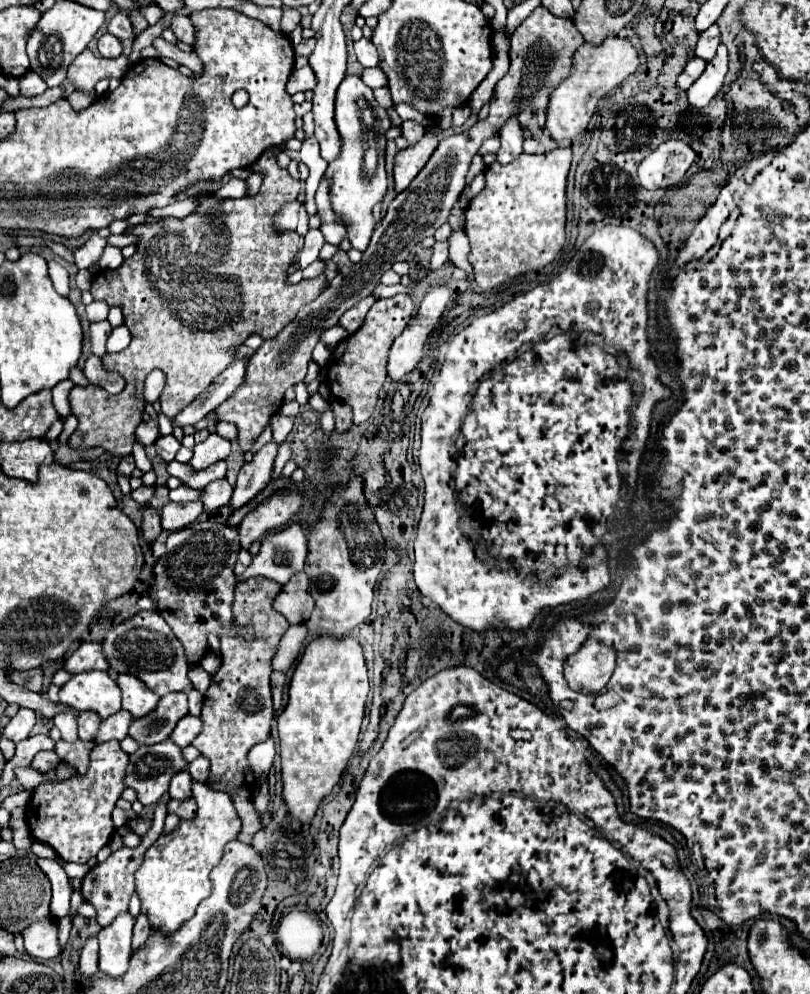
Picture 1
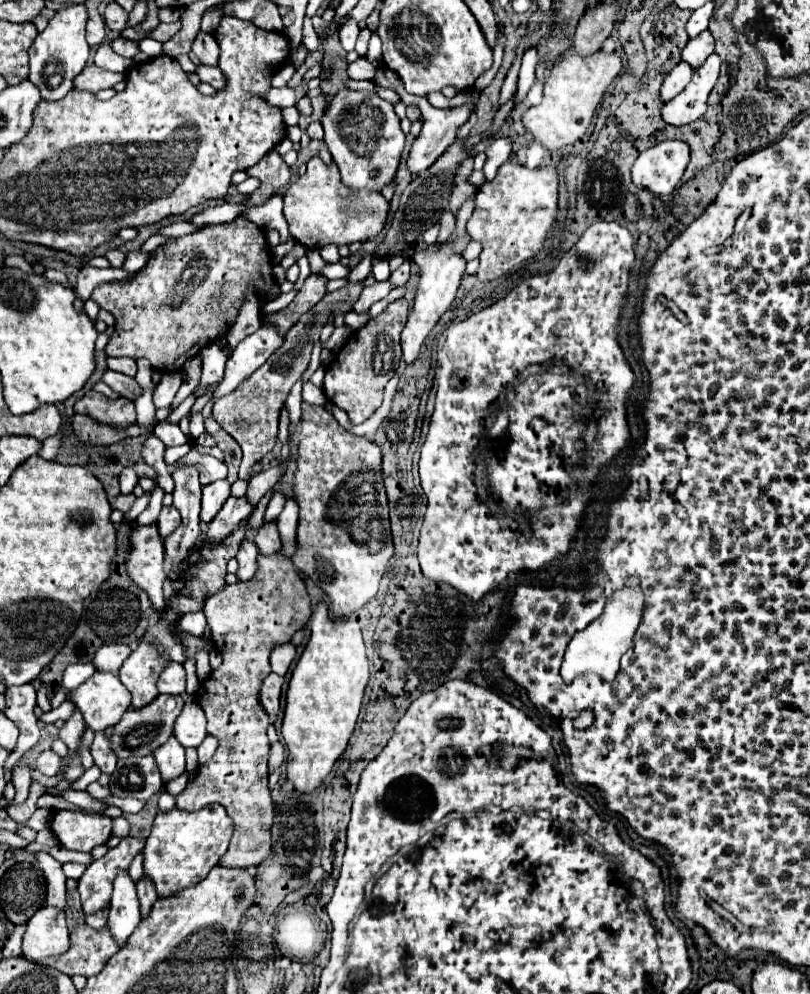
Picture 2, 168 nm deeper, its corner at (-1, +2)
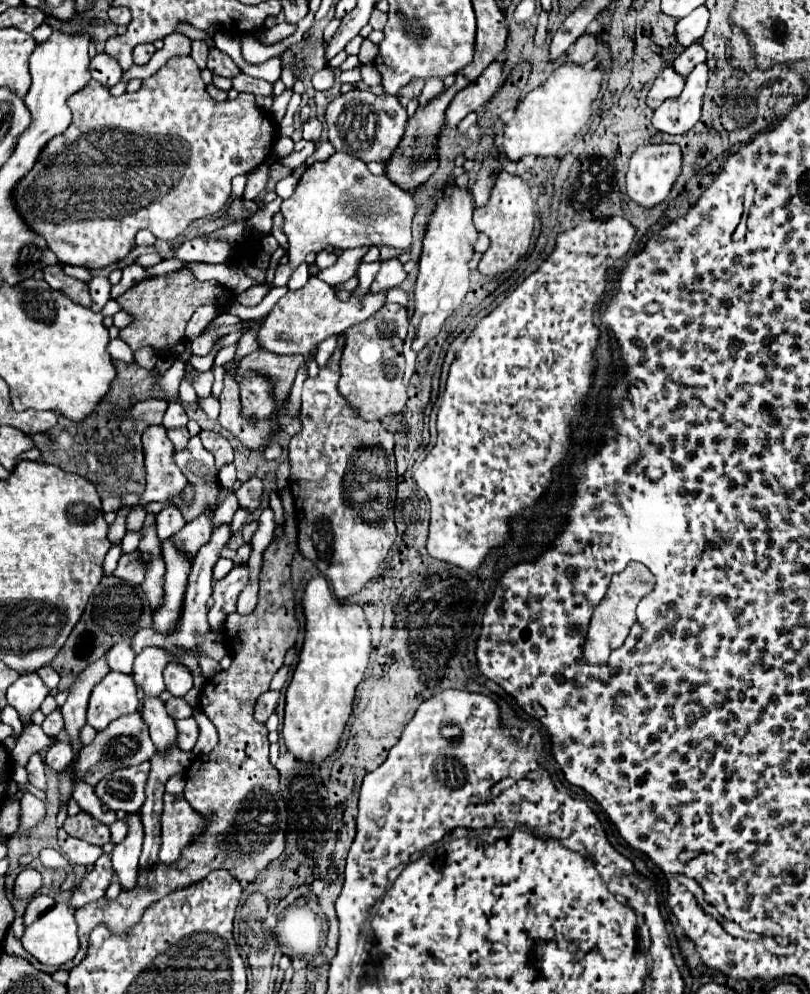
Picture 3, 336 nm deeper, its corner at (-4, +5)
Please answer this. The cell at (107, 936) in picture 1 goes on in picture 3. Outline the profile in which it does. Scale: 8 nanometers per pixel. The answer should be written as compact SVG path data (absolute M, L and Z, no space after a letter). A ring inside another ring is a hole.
M133 817L127 827L127 839L119 843L111 857L113 857L113 869L119 877L121 889L131 891L137 885L137 871L139 871L139 855L141 855L141 845L143 845L143 827L139 823L139 817Z

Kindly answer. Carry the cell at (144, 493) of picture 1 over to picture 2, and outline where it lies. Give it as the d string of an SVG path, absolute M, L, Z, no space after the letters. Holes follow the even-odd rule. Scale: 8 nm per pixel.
M120 494L120 496L116 496L116 500L112 500L112 502L110 502L110 506L112 506L112 510L128 512L128 508L132 506L132 502L134 502L134 500L136 500L136 498L134 498L134 494L128 494L128 496Z

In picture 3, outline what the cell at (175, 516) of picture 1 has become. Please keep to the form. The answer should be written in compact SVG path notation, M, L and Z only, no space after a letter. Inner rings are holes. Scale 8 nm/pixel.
M167 505L157 515L157 535L159 535L161 541L175 535L183 525L185 525L185 519L183 519L181 511L177 507L173 507L173 505Z

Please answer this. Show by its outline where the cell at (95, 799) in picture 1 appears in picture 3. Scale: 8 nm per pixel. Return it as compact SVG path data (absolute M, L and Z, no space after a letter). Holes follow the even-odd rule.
M81 811L81 813L73 815L73 817L67 817L65 823L63 823L63 829L71 837L83 839L83 841L93 843L93 845L105 845L111 839L109 825L101 823L99 819L95 819L93 815L89 815L85 811Z

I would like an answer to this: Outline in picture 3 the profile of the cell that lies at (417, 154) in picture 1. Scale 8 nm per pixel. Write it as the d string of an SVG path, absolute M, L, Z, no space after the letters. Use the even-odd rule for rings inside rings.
M497 59L495 63L491 63L491 67L487 67L481 73L481 77L477 81L473 81L471 85L461 89L453 97L453 101L449 103L449 107L445 111L447 127L457 127L463 117L467 117L471 111L481 109L495 95L497 87L501 85L501 77L503 77L501 69L503 69L503 63L501 63L501 59Z

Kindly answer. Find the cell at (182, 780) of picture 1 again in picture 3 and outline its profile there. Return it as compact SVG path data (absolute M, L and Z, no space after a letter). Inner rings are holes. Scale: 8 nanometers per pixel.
M143 699L143 719L149 727L151 739L159 753L167 753L171 745L177 745L177 729L175 721L167 715L163 699Z

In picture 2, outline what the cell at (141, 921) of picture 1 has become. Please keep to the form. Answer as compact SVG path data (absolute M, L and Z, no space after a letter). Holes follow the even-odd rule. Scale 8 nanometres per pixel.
M142 874L142 878L136 882L138 888L138 900L140 900L140 912L142 916L146 916L152 908L152 904L158 900L158 894L154 894L154 882L150 882L150 878L146 878L146 874Z

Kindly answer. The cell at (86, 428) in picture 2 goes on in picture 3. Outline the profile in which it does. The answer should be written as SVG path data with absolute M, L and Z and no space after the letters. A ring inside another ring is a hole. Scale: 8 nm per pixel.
M147 399L147 401L139 401L133 403L133 407L129 409L129 419L133 421L143 421L147 425L161 425L163 413L167 411L167 403L163 399Z

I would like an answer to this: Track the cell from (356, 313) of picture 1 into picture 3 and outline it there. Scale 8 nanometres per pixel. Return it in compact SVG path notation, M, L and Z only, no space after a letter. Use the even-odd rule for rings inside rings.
M389 259L381 263L381 269L371 285L371 293L379 293L379 291L387 291L391 287L399 287L405 281L407 273L403 271L403 263L397 259Z

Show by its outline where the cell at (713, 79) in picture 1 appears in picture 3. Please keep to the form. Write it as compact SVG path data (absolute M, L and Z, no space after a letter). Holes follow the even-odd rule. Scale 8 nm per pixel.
M699 63L695 71L687 75L683 93L679 97L665 99L665 103L661 103L655 109L653 127L671 135L689 131L701 117L703 95L707 89L707 75L709 75L707 63Z

